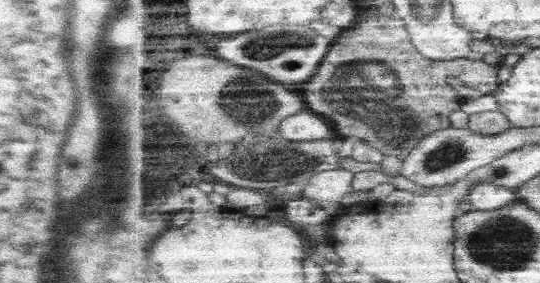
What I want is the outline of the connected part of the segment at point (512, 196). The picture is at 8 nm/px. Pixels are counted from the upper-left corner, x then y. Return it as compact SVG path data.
M483 181L471 188L471 192L465 196L459 211L461 211L461 215L467 214L469 211L493 211L520 200L521 197L517 191L493 182Z

